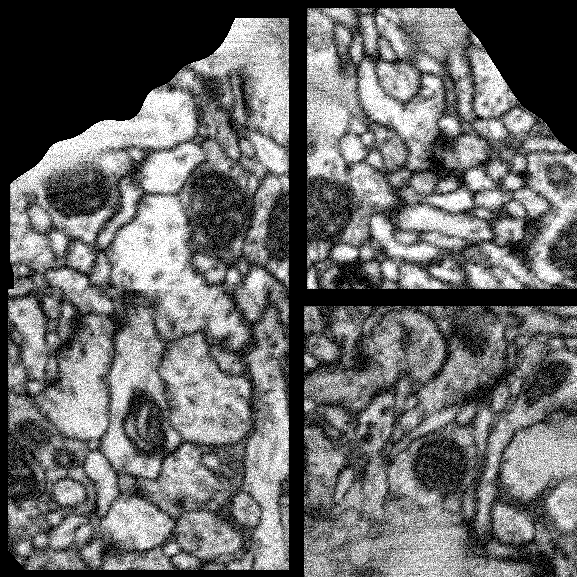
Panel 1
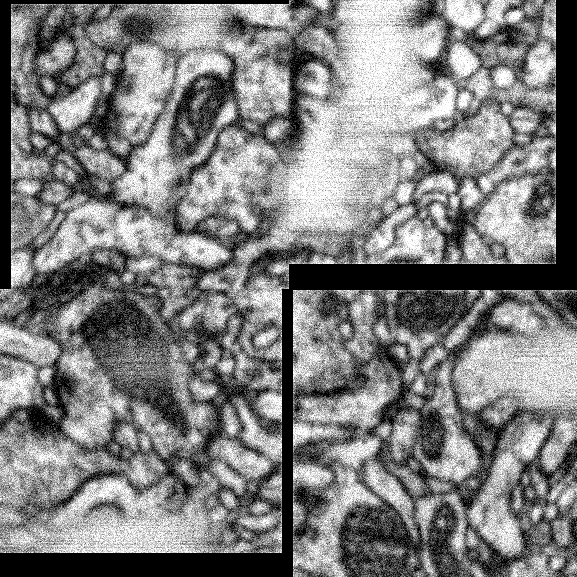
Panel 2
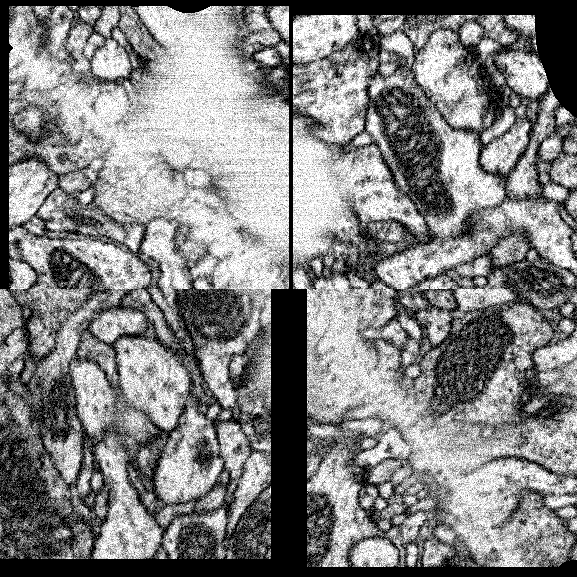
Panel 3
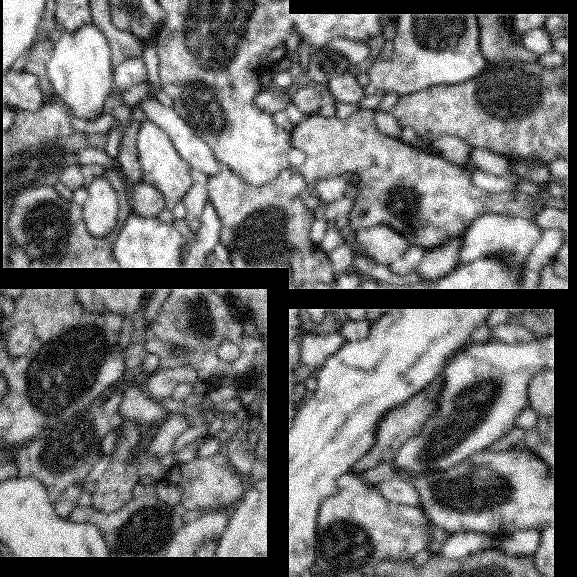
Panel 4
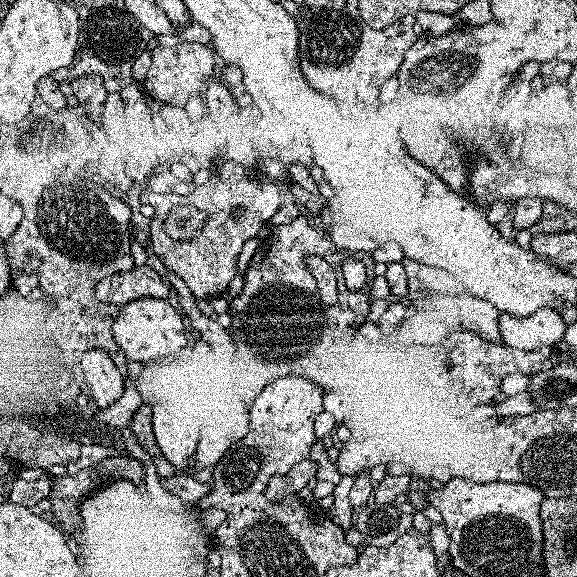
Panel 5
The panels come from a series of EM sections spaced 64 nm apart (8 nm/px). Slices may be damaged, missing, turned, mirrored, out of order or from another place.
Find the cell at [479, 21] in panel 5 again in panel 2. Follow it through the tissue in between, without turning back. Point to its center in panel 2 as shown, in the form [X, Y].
[114, 62]

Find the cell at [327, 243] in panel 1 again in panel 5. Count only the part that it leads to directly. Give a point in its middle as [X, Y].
[464, 372]

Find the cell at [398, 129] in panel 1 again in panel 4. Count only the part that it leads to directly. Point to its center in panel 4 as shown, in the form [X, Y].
[439, 38]

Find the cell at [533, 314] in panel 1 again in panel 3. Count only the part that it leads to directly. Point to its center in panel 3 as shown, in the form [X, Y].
[215, 499]

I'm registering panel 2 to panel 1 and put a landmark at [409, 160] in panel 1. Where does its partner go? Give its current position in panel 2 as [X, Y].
[168, 474]

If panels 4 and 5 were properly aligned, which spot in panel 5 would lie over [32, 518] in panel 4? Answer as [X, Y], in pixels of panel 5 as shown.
[10, 84]

